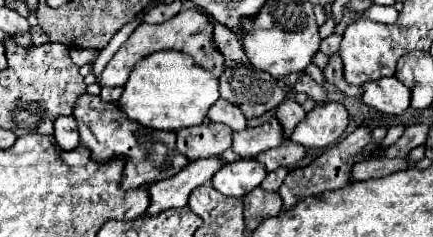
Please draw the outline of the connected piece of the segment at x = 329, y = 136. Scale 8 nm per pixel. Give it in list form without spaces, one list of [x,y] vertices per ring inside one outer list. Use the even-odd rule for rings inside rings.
[[[325,102],[315,106],[297,124],[291,140],[307,148],[327,148],[337,142],[349,124],[349,114],[343,104]]]

